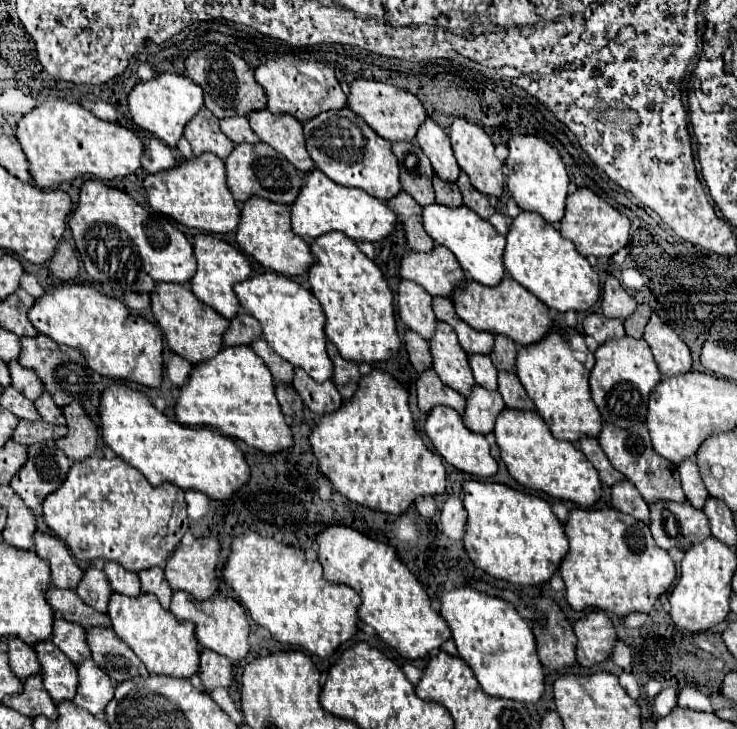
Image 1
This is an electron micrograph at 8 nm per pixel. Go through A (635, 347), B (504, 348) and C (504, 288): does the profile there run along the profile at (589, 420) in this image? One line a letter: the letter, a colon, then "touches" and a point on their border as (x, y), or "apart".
A: touches (591, 393)
B: touches (515, 359)
C: touches (545, 337)

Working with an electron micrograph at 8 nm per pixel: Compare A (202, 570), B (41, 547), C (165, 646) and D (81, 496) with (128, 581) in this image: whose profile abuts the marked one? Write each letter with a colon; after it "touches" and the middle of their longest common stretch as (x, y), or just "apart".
A: apart
B: apart
C: touches (128, 595)
D: touches (122, 565)

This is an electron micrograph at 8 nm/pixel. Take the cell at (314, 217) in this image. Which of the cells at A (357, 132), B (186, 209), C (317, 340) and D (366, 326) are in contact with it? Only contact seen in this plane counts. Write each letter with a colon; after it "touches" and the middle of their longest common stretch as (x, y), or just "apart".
A: touches (350, 186)
B: apart
C: apart
D: touches (333, 232)

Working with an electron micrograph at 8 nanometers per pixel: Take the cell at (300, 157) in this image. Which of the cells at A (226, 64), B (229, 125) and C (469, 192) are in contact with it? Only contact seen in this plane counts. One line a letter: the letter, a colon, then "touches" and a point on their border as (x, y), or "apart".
A: touches (256, 111)
B: touches (252, 129)
C: apart

